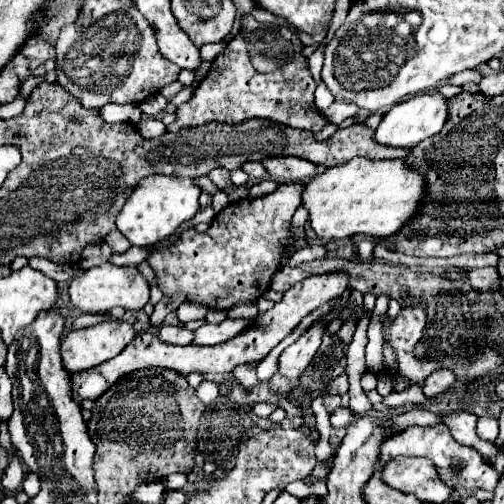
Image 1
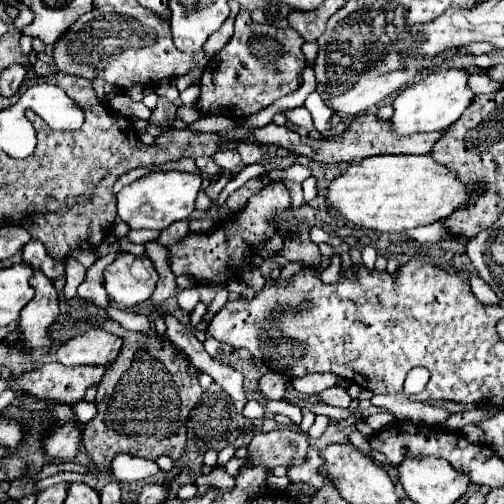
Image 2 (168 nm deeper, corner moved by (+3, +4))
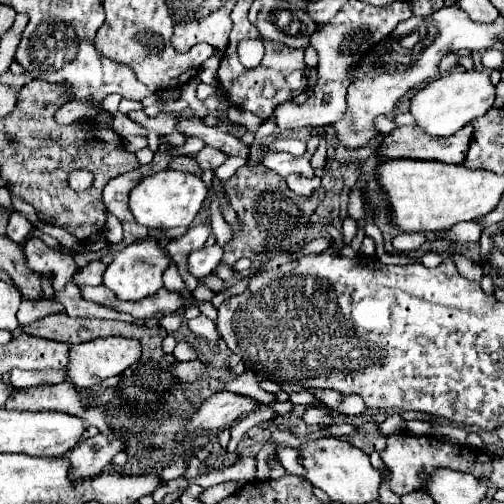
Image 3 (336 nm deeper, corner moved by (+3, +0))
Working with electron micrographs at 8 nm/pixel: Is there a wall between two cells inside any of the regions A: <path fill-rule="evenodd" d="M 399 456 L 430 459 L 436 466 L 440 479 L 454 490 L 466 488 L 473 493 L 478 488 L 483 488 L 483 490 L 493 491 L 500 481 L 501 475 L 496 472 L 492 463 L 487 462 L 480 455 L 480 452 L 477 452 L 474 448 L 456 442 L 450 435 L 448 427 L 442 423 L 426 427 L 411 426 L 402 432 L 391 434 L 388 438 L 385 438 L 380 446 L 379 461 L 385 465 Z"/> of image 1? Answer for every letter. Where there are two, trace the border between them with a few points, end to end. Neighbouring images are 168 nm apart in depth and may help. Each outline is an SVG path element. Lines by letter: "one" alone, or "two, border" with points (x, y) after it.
A: one

